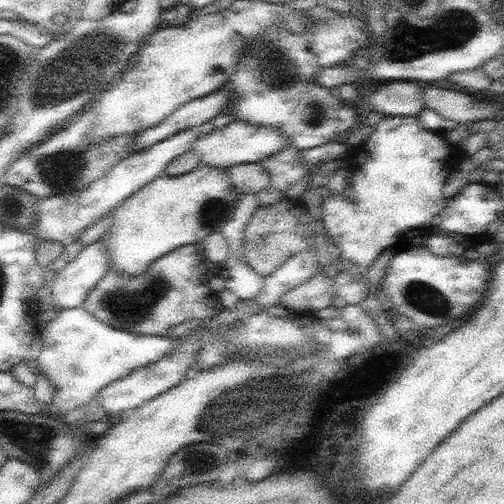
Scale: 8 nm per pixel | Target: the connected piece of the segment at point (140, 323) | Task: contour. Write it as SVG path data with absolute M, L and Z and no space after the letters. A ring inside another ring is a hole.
M195 244L158 258L144 274L128 276L108 270L84 300L84 308L102 322L144 336L166 334L184 321L216 317L224 310L220 294L210 287L208 263ZM118 314L118 316L116 316Z

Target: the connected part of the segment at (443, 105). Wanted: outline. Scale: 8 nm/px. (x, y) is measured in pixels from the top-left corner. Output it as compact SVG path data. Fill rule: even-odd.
M445 86L426 88L424 103L426 107L440 112L444 118L456 121L457 124L478 122L484 118L496 119L499 117L498 110L502 108L499 102L486 102L470 92L447 89Z

